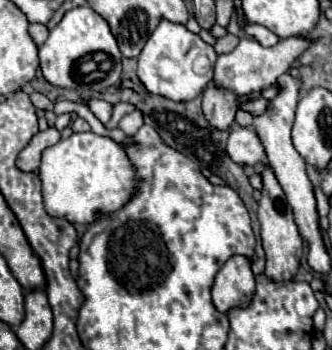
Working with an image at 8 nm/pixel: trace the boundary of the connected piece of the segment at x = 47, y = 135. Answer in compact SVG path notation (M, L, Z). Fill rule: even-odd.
M47 127L45 131L39 131L29 143L27 147L19 153L17 157L17 167L21 171L35 171L39 167L41 161L41 153L49 147L55 145L61 139L61 133L55 127Z

